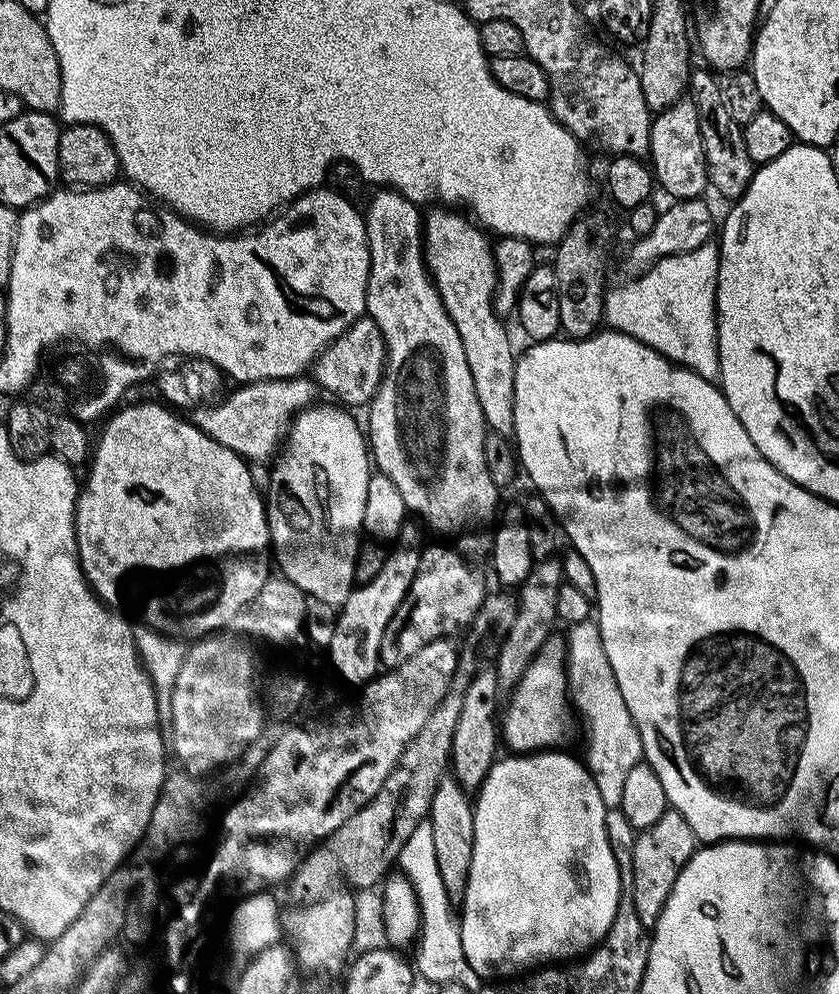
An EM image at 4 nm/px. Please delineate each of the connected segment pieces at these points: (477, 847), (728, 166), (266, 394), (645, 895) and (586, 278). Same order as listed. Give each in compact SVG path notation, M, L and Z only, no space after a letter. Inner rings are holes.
M545 750L535 754L512 754L509 755L509 760L497 759L475 797L474 862L470 862L470 874L462 897L464 913L459 913L458 923L466 962L470 962L470 966L474 966L474 970L482 978L512 978L521 970L528 970L533 966L548 966L553 962L568 962L573 958L583 957L603 940L614 922L614 914L620 901L620 890L614 850L610 850L610 842L606 838L608 809L600 800L598 786L594 786L594 778L588 773L587 767L577 757L576 761L566 753L564 750Z
M707 67L704 68L698 69L697 72L695 69L691 73L690 99L700 115L700 133L704 165L708 167L708 183L713 189L716 187L728 202L735 202L750 186L754 165L750 154L746 154L746 138L742 125L730 118L730 110L726 110L726 102L722 102L719 79L715 75L712 77L713 73Z
M308 378L291 380L253 380L241 383L225 400L217 404L197 403L191 409L190 419L214 442L234 450L249 462L268 462L277 455L288 431L288 425L297 412L309 407L314 384Z
M671 807L666 814L662 814L662 818L658 818L658 822L654 822L654 826L637 831L634 842L634 910L638 910L638 918L644 928L649 930L655 928L670 898L670 890L674 890L674 882L678 874L686 866L686 862L690 862L697 847L698 841L694 830L690 830L690 822L686 822L686 818Z
M588 210L577 216L554 248L560 331L565 337L574 340L584 340L596 335L604 320L604 271L608 268L608 251L612 248L612 220L604 212L592 211Z

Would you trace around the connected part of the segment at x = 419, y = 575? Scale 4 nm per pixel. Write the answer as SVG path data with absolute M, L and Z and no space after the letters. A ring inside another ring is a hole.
M432 544L421 551L418 570L410 582L410 590L406 590L406 598L402 598L398 610L394 610L394 618L390 618L386 634L382 634L380 662L385 669L402 666L402 662L406 662L406 658L414 658L422 646L430 646L430 642L451 637L456 634L452 632L459 633L467 629L474 614L478 614L486 595L484 580L479 570L471 568L467 564L469 561L453 548L447 548L444 544Z

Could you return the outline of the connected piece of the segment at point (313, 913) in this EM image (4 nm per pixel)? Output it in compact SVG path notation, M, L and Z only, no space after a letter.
M334 890L313 904L289 907L289 912L285 911L282 916L282 932L292 949L293 957L300 958L304 952L303 971L305 968L316 976L336 972L340 967L341 971L349 959L348 951L356 940L356 900L351 896L351 891L340 891Z

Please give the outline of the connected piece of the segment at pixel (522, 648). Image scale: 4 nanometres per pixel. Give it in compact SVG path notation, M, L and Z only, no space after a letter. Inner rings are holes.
M559 559L539 560L533 563L529 576L519 584L516 596L516 613L510 625L510 634L506 634L506 642L496 655L494 667L498 686L502 690L515 688L518 678L530 666L530 662L538 654L548 637L553 635L557 627L556 611L558 610L558 586L564 583L564 566Z

